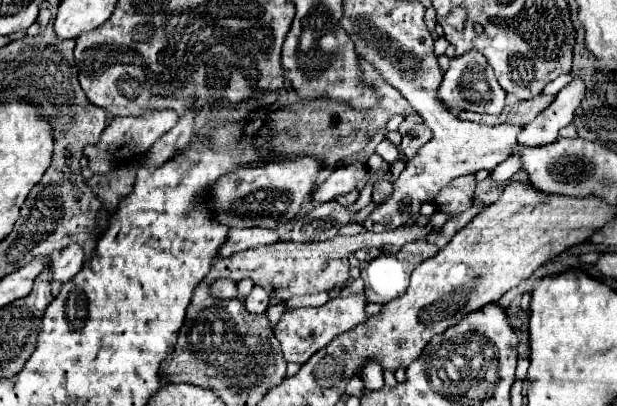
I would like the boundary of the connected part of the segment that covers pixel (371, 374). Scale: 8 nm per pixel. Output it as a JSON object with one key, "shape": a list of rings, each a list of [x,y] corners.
{"shape":[[[370,361],[364,369],[362,369],[362,375],[360,375],[360,379],[364,381],[364,385],[366,385],[366,389],[380,389],[380,387],[384,387],[384,377],[382,377],[382,369],[380,369],[380,365],[376,363],[376,361]]]}

